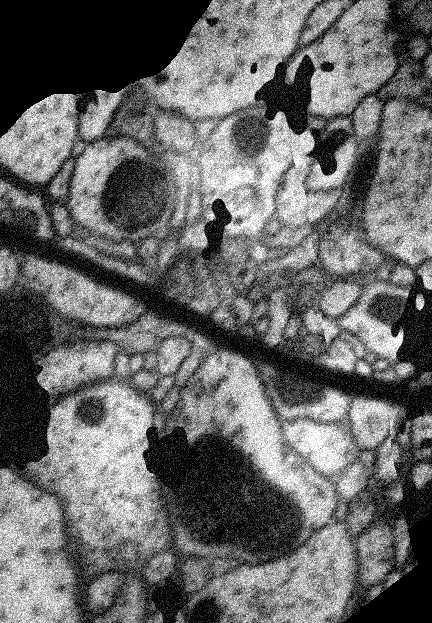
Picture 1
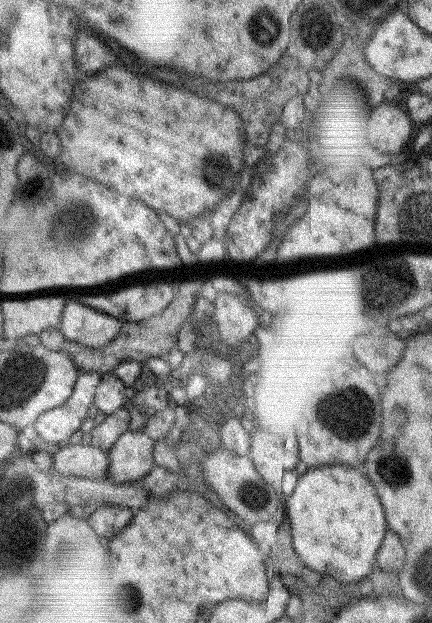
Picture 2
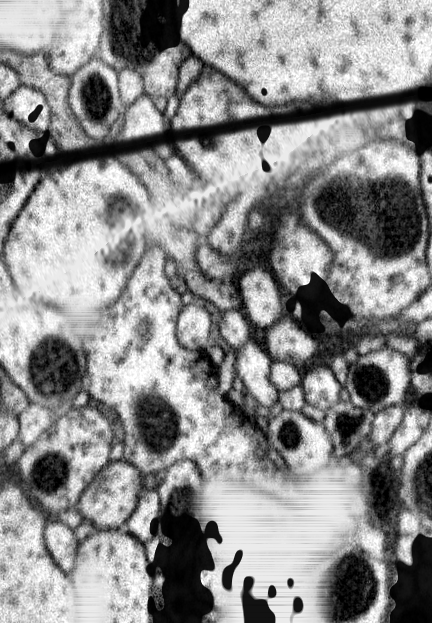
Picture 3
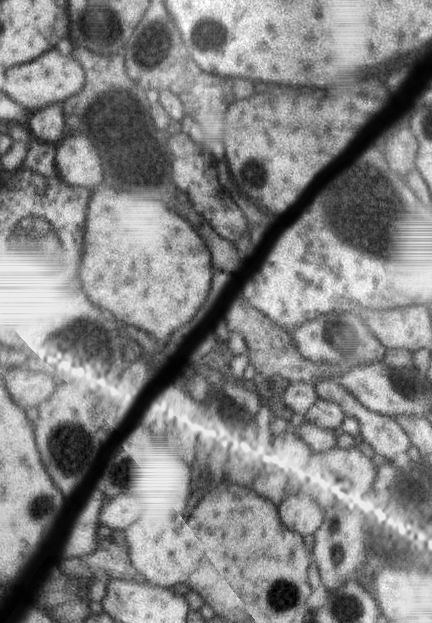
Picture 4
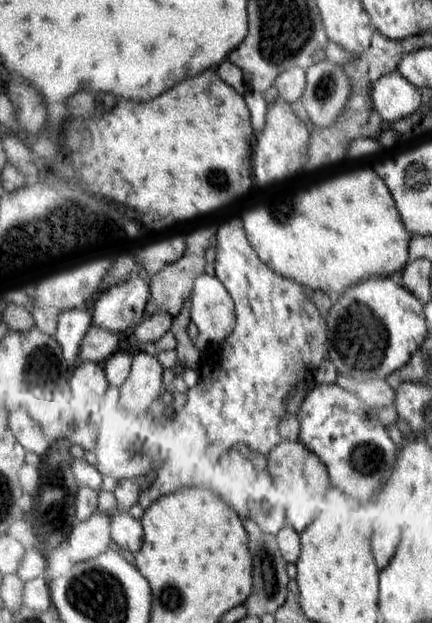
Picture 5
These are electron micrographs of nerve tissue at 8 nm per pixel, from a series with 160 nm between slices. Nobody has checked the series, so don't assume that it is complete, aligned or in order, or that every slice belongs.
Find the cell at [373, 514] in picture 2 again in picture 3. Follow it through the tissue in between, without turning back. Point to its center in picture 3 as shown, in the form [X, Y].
[116, 590]

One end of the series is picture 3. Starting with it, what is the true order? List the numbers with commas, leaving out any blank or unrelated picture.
3, 5, 1, 4, 2

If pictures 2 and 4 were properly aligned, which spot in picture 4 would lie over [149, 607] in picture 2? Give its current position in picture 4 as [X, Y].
[265, 603]

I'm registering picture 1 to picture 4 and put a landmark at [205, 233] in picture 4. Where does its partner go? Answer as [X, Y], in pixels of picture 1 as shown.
[109, 332]

